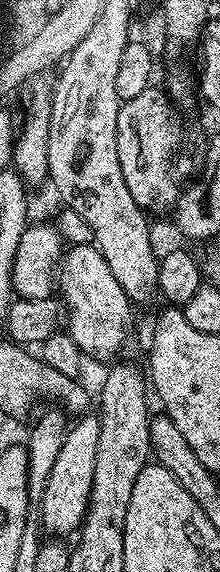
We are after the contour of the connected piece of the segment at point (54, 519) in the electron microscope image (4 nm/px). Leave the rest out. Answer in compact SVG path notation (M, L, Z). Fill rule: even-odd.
M83 414L76 423L69 424L66 439L60 445L60 454L56 457L55 464L52 465L52 473L48 475L48 485L44 485L44 497L41 498L41 521L43 530L47 534L54 534L54 537L66 537L71 532L77 532L86 517L86 511L90 506L90 494L94 484L94 470L96 469L96 453L98 452L98 442L100 441L101 418L97 414Z

